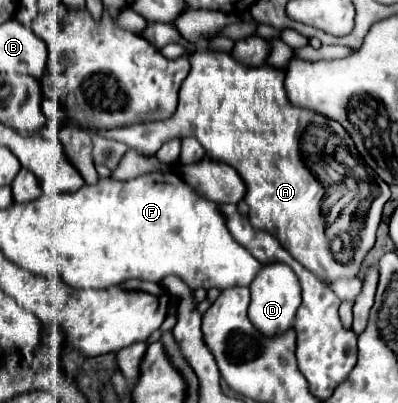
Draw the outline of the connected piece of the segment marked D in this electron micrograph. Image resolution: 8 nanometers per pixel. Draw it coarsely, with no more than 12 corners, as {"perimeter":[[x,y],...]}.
{"perimeter":[[284,263],[262,265],[248,317],[264,335],[292,327],[300,283]]}

